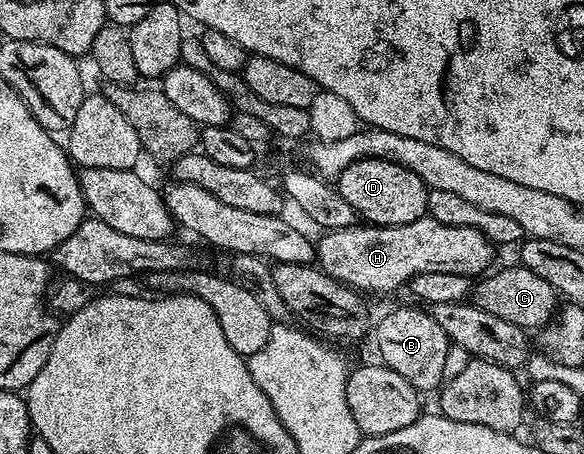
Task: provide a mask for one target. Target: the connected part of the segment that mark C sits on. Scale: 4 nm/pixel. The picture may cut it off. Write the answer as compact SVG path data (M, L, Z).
M513 262L509 268L500 268L494 272L475 281L470 293L471 303L523 330L539 330L551 324L552 317L558 311L558 293L554 286L550 286L550 282L538 278L534 270L526 270L519 262Z

